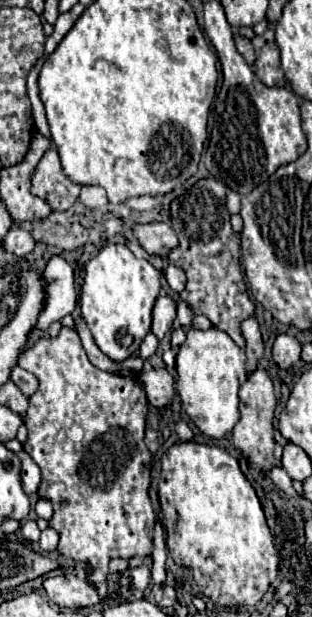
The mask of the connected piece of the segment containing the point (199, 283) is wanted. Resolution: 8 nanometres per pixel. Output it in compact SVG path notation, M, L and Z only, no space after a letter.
M208 177L200 179L188 193L172 201L172 229L176 231L180 245L170 251L168 259L172 265L184 269L188 277L180 297L190 303L194 315L206 315L216 329L228 333L234 343L244 349L240 321L254 315L254 303L240 269L240 235L232 231L230 213L224 205L226 191L226 185Z

